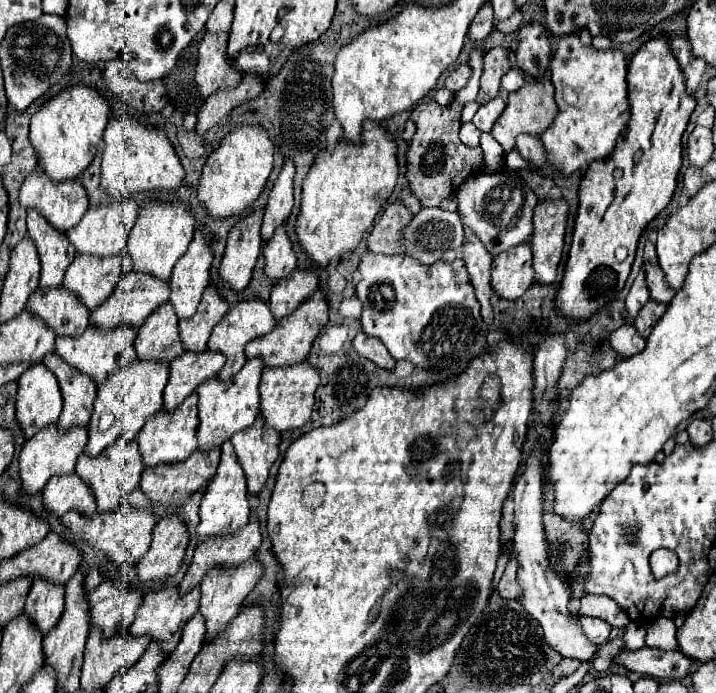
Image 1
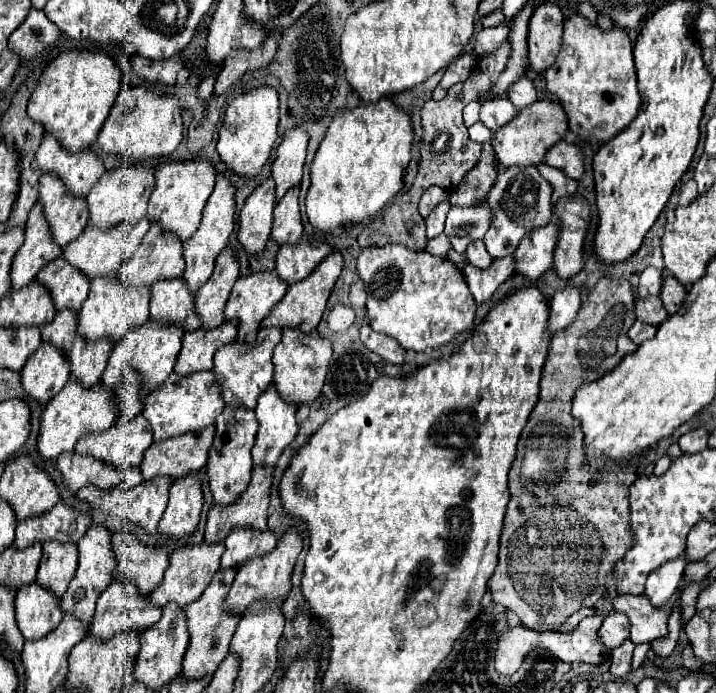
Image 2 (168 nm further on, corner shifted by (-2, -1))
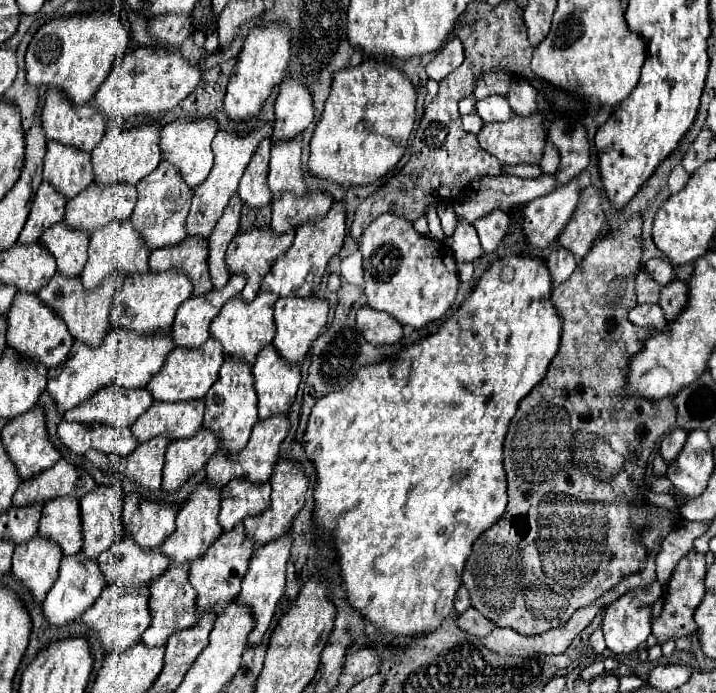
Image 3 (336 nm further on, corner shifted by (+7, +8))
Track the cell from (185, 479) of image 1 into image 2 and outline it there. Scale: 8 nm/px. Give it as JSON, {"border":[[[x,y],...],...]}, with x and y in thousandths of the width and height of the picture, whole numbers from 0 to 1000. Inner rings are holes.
{"border":[[[299,613],[277,628],[254,628],[249,633],[212,639],[201,657],[196,683],[204,694],[221,685],[232,685],[243,694],[277,683],[291,668],[293,639],[299,639]]]}

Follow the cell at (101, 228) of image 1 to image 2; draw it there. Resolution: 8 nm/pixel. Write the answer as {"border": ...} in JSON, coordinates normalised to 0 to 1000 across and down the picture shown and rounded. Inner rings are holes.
{"border":[[[173,238],[159,250],[145,250],[142,258],[128,270],[128,276],[120,284],[123,307],[126,307],[123,322],[142,333],[173,325],[173,322],[190,325],[204,310],[204,296],[207,296],[207,284],[209,284],[212,273],[215,273],[215,247],[212,244]]]}

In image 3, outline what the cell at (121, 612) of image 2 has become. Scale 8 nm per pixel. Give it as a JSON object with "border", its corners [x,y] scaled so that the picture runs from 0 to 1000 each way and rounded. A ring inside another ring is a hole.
{"border":[[[166,773],[158,788],[138,799],[138,814],[149,843],[197,846],[211,843],[230,825],[230,799],[222,794],[197,794],[186,776]]]}

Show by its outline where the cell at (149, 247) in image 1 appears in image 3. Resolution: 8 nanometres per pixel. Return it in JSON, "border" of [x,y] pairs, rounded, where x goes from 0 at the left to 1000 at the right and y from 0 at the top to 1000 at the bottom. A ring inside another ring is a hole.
{"border":[[[247,170],[225,188],[228,231],[242,234],[267,271],[281,266],[297,240],[295,202],[300,199],[303,188],[306,188],[306,179],[300,170]]]}

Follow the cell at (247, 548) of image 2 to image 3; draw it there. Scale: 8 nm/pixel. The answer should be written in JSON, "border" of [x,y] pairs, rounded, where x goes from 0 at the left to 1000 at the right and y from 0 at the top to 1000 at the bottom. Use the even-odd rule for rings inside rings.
{"border":[[[325,690],[320,701],[309,707],[309,742],[306,756],[311,765],[323,765],[331,753],[345,745],[356,745],[376,730],[378,696],[367,696],[365,701],[353,701],[353,696],[334,696]]]}

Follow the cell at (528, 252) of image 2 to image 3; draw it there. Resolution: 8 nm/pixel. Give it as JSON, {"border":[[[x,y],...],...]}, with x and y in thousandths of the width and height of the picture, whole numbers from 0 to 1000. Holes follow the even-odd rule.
{"border":[[[803,260],[778,268],[770,280],[747,286],[733,300],[733,346],[744,358],[764,358],[778,346],[800,312],[811,271]]]}

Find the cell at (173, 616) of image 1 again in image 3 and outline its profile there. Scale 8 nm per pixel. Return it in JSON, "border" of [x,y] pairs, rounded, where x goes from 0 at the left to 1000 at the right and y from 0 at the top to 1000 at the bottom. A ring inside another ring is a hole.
{"border":[[[284,693],[261,719],[256,727],[253,739],[247,742],[247,759],[244,768],[230,779],[230,788],[225,794],[236,802],[239,811],[270,811],[278,805],[295,785],[297,779],[311,768],[306,759],[306,733],[309,733],[309,701],[295,701],[289,693]]]}

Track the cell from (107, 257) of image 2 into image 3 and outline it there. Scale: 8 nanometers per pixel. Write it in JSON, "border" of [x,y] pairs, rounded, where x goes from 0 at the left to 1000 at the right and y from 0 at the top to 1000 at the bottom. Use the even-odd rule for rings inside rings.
{"border":[[[127,263],[108,286],[94,291],[91,320],[130,335],[155,317],[180,315],[191,291],[189,268],[135,268]]]}

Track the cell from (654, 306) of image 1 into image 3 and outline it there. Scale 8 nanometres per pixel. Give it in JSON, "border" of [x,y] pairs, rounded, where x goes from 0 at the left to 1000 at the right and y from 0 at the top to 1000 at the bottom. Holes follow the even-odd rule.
{"border":[[[892,390],[890,401],[887,401],[887,418],[890,418],[890,436],[892,439],[915,439],[915,436],[920,436],[923,413],[901,390]]]}

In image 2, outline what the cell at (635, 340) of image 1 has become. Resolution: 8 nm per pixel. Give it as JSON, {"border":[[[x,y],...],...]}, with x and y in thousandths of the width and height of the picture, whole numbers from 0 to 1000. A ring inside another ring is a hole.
{"border":[[[885,463],[885,469],[880,472],[880,492],[888,495],[888,498],[897,498],[902,489],[908,489],[911,483],[916,483],[916,472],[911,469],[902,469],[902,466],[894,466],[894,463]]]}

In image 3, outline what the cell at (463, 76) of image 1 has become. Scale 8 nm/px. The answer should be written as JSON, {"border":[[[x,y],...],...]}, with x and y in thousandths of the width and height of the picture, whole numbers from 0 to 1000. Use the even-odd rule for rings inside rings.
{"border":[[[633,55],[596,92],[596,107],[599,107],[599,113],[613,118],[622,110],[627,110],[635,98],[641,98],[644,89],[647,89],[647,63],[638,55]]]}

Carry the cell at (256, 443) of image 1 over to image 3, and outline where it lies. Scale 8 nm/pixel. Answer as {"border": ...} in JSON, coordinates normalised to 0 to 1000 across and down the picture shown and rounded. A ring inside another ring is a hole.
{"border":[[[378,496],[359,511],[353,543],[362,574],[362,606],[404,595],[420,551],[420,528],[398,528]]]}

